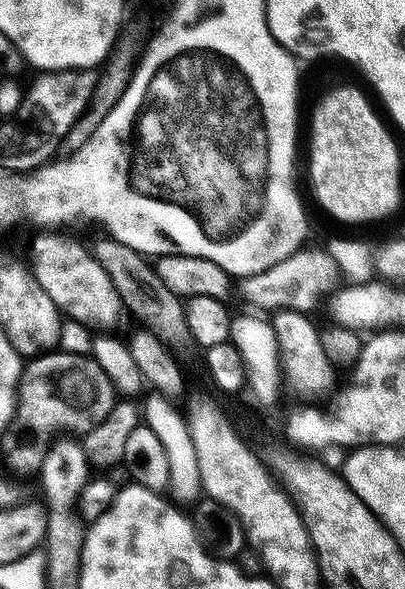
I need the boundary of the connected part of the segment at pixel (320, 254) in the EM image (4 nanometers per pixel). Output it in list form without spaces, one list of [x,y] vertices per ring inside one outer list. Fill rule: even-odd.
[[[302,246],[295,254],[283,258],[283,262],[275,262],[271,270],[263,270],[259,274],[251,274],[240,281],[239,290],[251,303],[259,308],[280,310],[292,308],[294,312],[312,313],[312,308],[324,298],[328,292],[337,288],[339,271],[337,264],[320,247]]]

